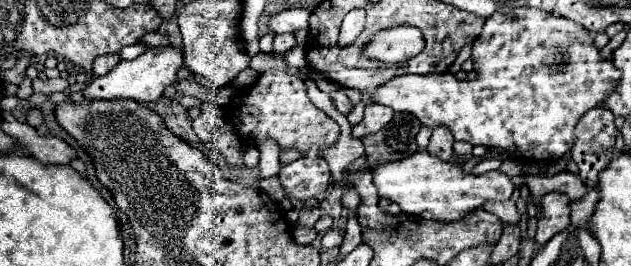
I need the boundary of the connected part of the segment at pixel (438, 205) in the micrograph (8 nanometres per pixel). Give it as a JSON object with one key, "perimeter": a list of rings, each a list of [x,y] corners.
{"perimeter":[[[420,151],[414,153],[414,157],[406,157],[406,161],[378,165],[378,169],[372,169],[372,175],[374,175],[374,185],[378,189],[378,195],[396,201],[402,213],[418,215],[442,223],[460,221],[468,213],[482,209],[486,201],[506,201],[514,191],[510,177],[500,171],[472,175],[472,173],[464,173],[462,165],[458,163],[448,163]]]}

